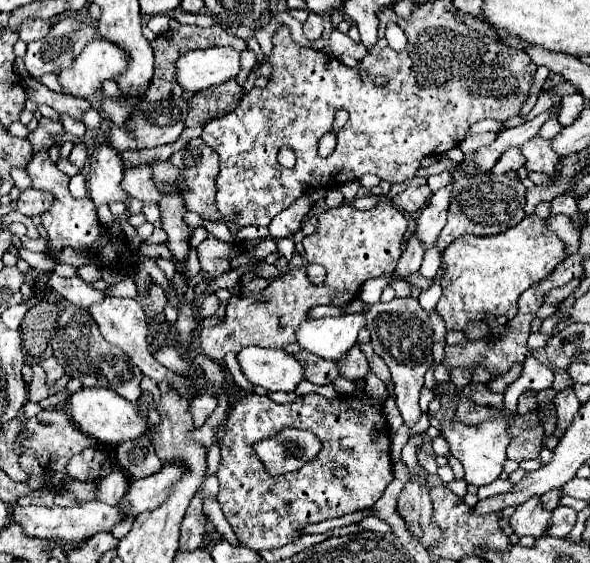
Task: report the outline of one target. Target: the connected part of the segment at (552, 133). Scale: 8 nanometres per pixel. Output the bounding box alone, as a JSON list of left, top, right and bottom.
[540,113,562,139]

